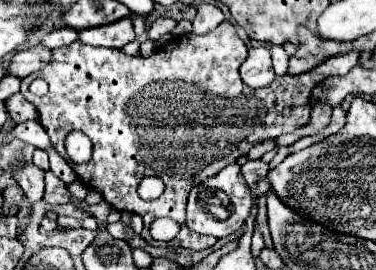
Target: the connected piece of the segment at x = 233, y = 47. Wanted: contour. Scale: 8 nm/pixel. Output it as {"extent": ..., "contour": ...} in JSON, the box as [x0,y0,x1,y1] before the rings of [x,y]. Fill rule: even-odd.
{"extent":[21,20,359,250],"contour":[[[225,20],[223,24],[219,24],[215,30],[207,32],[207,34],[193,34],[193,32],[191,32],[191,34],[177,36],[177,38],[171,40],[169,44],[157,48],[149,58],[143,58],[143,56],[125,56],[123,52],[119,52],[119,50],[115,50],[115,48],[95,48],[95,46],[81,44],[81,42],[77,40],[77,42],[73,42],[73,44],[69,44],[69,46],[61,46],[61,48],[53,50],[53,60],[51,60],[45,68],[41,68],[39,72],[35,72],[35,74],[31,74],[29,78],[21,80],[21,94],[37,108],[37,112],[39,112],[39,122],[41,122],[41,126],[45,128],[45,132],[49,134],[53,148],[69,162],[69,166],[75,170],[77,178],[79,178],[89,190],[99,192],[99,194],[103,196],[103,200],[109,202],[115,210],[119,210],[119,212],[133,212],[133,214],[139,214],[139,216],[143,218],[145,228],[143,228],[141,236],[147,240],[147,244],[151,244],[151,246],[165,246],[165,248],[167,248],[167,246],[183,246],[183,248],[191,248],[191,250],[205,250],[205,248],[213,246],[213,244],[217,242],[217,238],[197,234],[197,232],[193,232],[193,230],[187,226],[187,222],[185,222],[185,204],[187,204],[187,196],[189,196],[191,188],[197,186],[201,180],[205,180],[205,178],[217,174],[221,168],[225,168],[227,164],[235,162],[239,156],[247,154],[247,152],[251,150],[251,146],[255,146],[257,142],[263,142],[263,140],[269,140],[269,138],[277,138],[277,136],[287,134],[287,132],[293,132],[297,126],[305,124],[305,122],[309,120],[309,112],[311,112],[311,108],[307,106],[307,104],[309,104],[309,92],[311,92],[325,76],[341,76],[341,74],[349,72],[351,68],[355,68],[355,66],[359,64],[359,52],[349,50],[349,52],[345,52],[345,54],[329,56],[325,62],[321,62],[317,68],[313,68],[313,70],[309,70],[309,72],[303,72],[303,74],[297,74],[297,76],[277,76],[277,78],[273,80],[271,86],[251,90],[251,88],[245,88],[245,84],[243,84],[241,78],[239,78],[239,66],[245,62],[245,56],[247,56],[247,46],[245,46],[243,40],[237,36],[233,24],[227,22],[227,20]],[[37,78],[41,78],[41,80],[45,80],[45,82],[49,84],[49,92],[47,92],[45,96],[35,96],[35,94],[29,92],[29,84],[31,84],[33,80],[37,80]],[[71,130],[83,132],[83,134],[89,136],[89,140],[93,142],[93,156],[91,156],[91,160],[89,160],[87,164],[75,164],[75,162],[71,162],[69,156],[67,156],[67,152],[65,152],[65,136],[67,136]],[[145,176],[157,176],[157,178],[163,180],[165,192],[163,192],[157,200],[141,200],[141,198],[139,198],[137,186],[139,186],[139,182],[141,182]],[[163,216],[173,218],[173,220],[177,220],[177,222],[181,224],[179,234],[177,234],[173,240],[169,240],[169,242],[157,242],[157,240],[153,240],[151,234],[149,234],[151,222],[153,222],[155,218],[163,218]]]}

